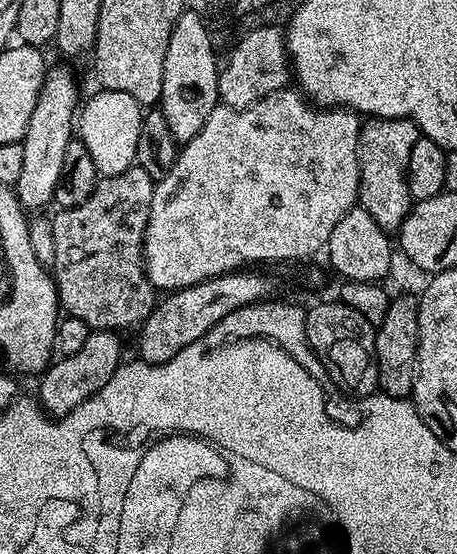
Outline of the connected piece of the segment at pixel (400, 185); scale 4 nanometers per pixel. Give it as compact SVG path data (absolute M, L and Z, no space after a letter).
M369 118L362 121L361 124L359 148L357 149L359 168L361 169L357 197L359 205L367 212L371 212L371 220L375 220L375 224L379 224L379 228L383 228L387 232L400 231L403 220L409 214L411 199L407 188L407 180L405 179L405 169L409 163L411 148L415 148L418 137L417 125L409 118Z

